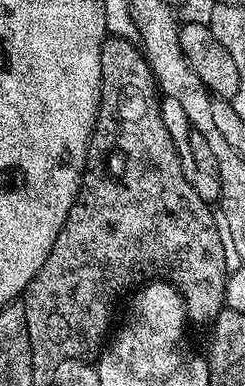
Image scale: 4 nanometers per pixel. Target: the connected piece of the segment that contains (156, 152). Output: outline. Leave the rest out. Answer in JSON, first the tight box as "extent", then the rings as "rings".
{"extent":[21,35,229,361],"rings":[[[111,35],[104,41],[101,47],[101,83],[103,84],[103,92],[99,95],[99,115],[95,119],[95,129],[91,133],[91,145],[87,148],[87,168],[83,170],[83,181],[79,185],[79,194],[69,211],[69,219],[65,219],[65,227],[61,227],[61,235],[57,235],[57,243],[53,243],[53,251],[49,255],[49,259],[45,259],[45,263],[41,263],[41,271],[37,271],[37,275],[33,275],[33,279],[28,283],[21,298],[25,307],[25,319],[32,346],[39,348],[40,345],[41,348],[48,349],[53,356],[59,357],[58,359],[63,361],[83,361],[91,359],[87,358],[91,356],[94,358],[104,348],[105,342],[108,340],[109,330],[112,328],[111,316],[115,313],[115,304],[118,303],[119,296],[127,292],[130,294],[136,287],[142,286],[148,281],[156,279],[166,281],[182,295],[188,322],[195,324],[196,321],[199,325],[210,326],[225,307],[225,287],[229,276],[229,264],[227,265],[229,249],[225,244],[224,234],[217,224],[217,217],[212,206],[203,201],[201,195],[197,195],[197,191],[191,185],[190,176],[185,172],[185,166],[179,158],[177,147],[169,135],[169,131],[165,129],[161,94],[155,84],[155,76],[147,66],[143,50],[134,40]]]}

